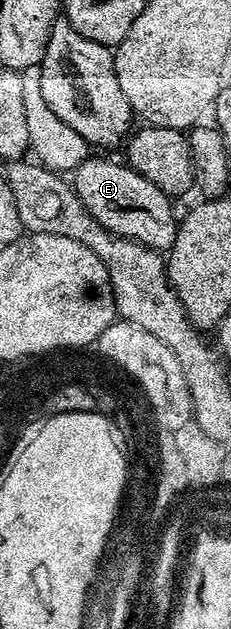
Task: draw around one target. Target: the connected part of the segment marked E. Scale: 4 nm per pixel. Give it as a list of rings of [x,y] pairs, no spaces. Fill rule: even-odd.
[[[84,159],[71,173],[70,183],[82,206],[106,230],[116,236],[124,236],[127,240],[137,240],[148,248],[171,248],[178,227],[171,209],[173,201],[159,186],[127,163]]]

